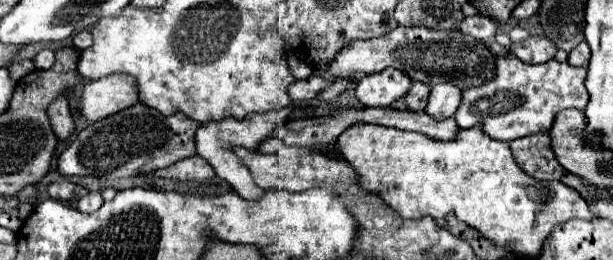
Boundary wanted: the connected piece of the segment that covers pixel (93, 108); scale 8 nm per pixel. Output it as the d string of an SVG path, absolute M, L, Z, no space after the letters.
M110 75L84 85L82 91L82 115L94 123L118 111L136 105L138 87L130 75Z

